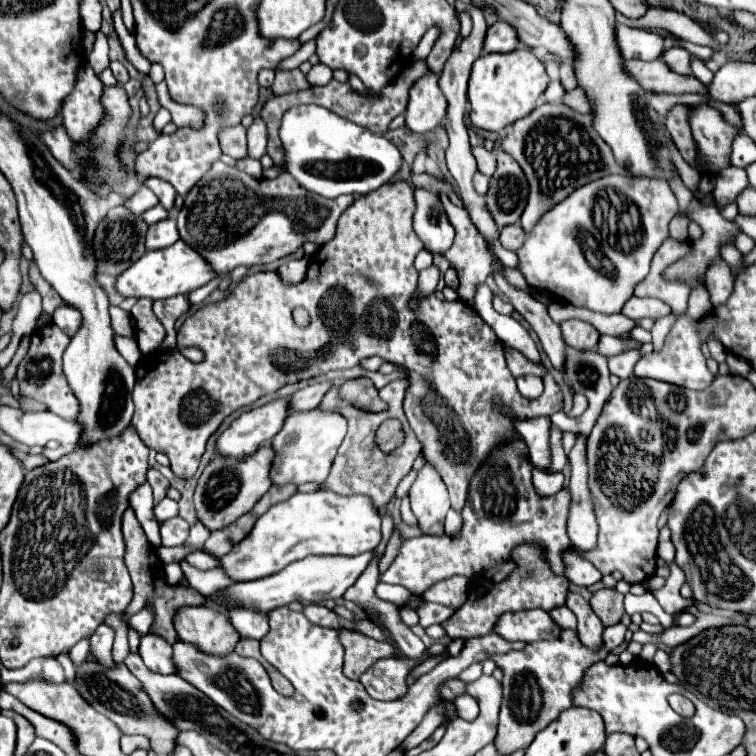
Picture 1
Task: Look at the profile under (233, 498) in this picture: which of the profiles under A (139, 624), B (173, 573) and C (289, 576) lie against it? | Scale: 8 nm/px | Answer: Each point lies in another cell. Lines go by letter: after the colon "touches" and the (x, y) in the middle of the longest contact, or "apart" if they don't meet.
A: apart
B: apart
C: apart

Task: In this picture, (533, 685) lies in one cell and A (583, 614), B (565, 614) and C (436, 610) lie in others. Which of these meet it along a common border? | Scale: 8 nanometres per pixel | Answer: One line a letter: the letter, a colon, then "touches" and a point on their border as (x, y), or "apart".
A: touches (586, 645)
B: touches (568, 628)
C: apart

